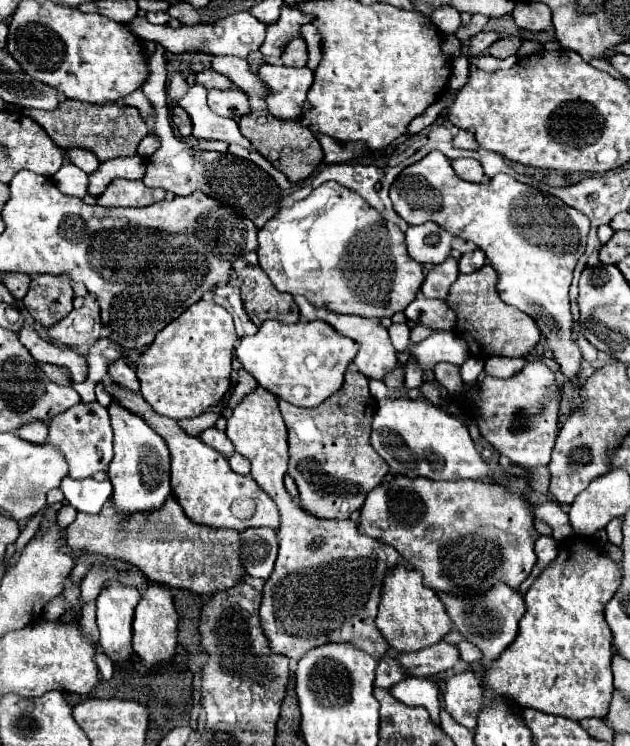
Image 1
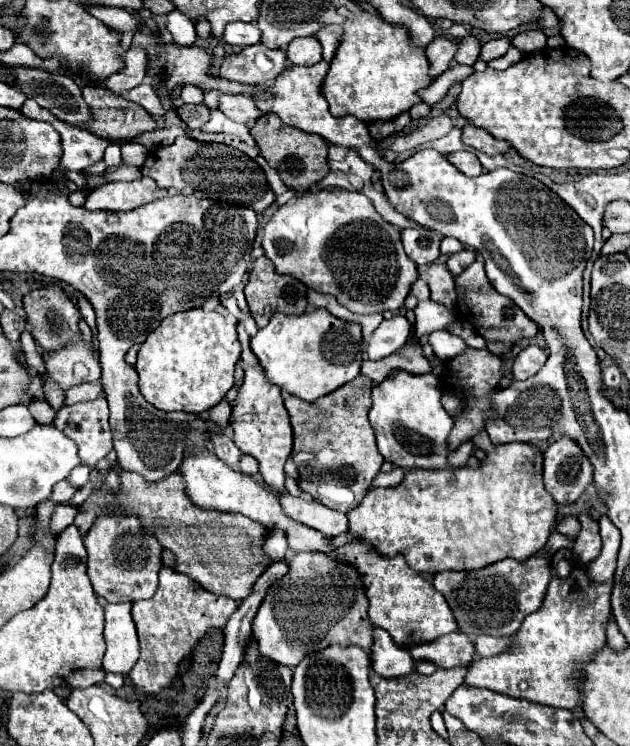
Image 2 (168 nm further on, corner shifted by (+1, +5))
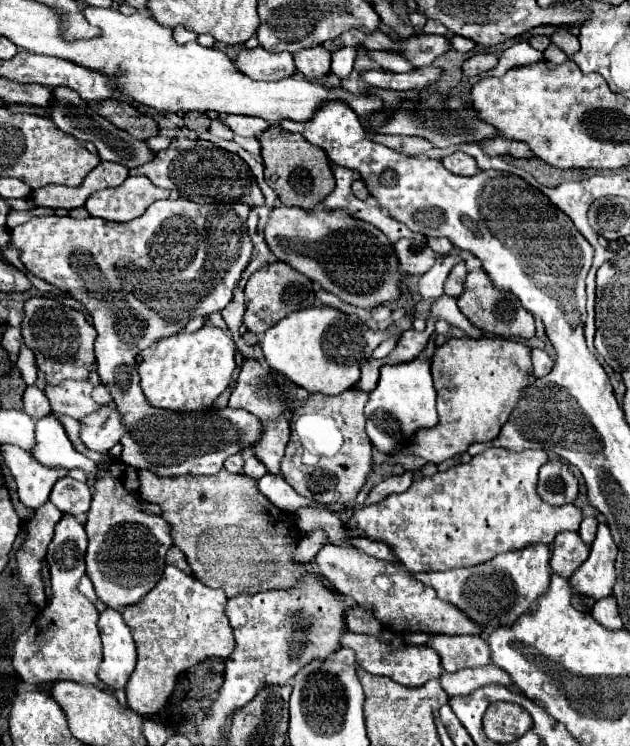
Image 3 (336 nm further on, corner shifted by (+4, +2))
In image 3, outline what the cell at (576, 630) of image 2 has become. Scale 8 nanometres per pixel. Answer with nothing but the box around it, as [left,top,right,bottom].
[440,664,514,696]

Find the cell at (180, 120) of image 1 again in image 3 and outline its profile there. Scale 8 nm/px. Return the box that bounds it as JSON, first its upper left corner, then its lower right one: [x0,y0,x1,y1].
[182,112,210,134]

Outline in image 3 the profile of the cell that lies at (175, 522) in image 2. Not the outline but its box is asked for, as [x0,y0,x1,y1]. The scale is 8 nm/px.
[138,470,312,598]

